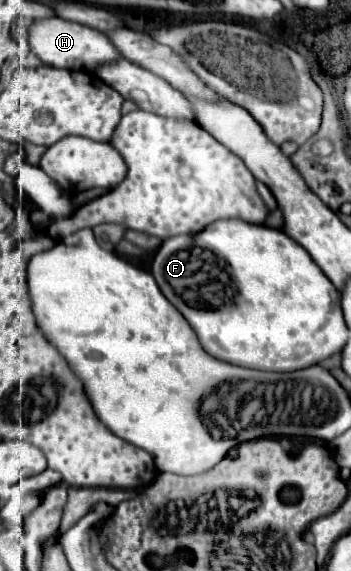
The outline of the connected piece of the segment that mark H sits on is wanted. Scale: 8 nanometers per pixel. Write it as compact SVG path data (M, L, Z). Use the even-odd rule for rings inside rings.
M57 16L51 18L39 18L29 24L27 40L31 46L31 52L47 66L67 68L67 70L89 70L93 72L103 62L111 62L113 58L121 56L117 48L107 40L107 36L95 28L83 26L79 22L61 20Z

